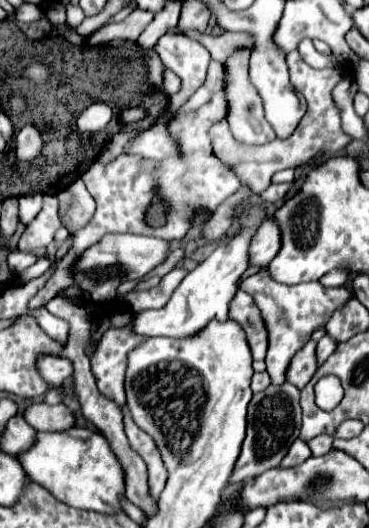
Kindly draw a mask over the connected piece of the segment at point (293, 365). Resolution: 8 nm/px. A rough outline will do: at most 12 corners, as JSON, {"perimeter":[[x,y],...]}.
{"perimeter":[[316,341],[290,361],[286,381],[302,389],[316,371]]}

